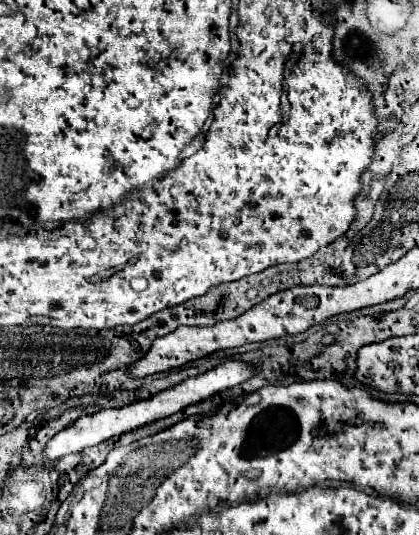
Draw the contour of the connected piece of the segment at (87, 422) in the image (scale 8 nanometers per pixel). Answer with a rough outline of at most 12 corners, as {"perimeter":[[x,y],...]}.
{"perimeter":[[243,360],[121,408],[83,414],[45,446],[47,460],[167,418],[257,374]]}

